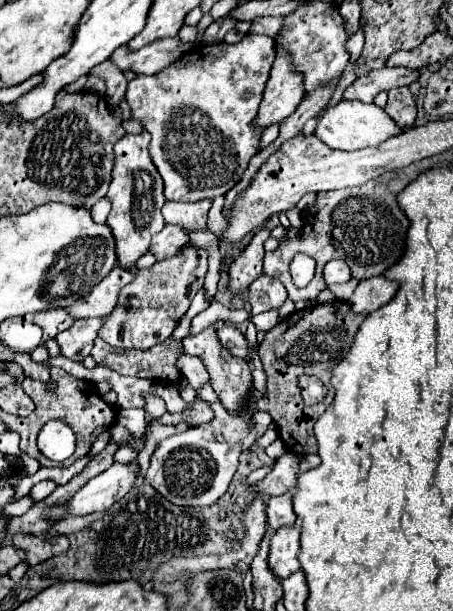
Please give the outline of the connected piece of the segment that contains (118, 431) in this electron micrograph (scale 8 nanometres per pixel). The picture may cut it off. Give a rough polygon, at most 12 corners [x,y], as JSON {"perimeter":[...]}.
{"perimeter":[[120,424],[109,428],[111,439],[123,445],[130,432]]}

